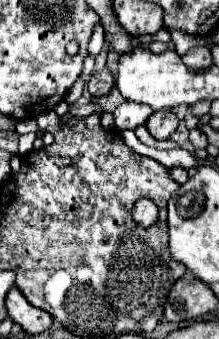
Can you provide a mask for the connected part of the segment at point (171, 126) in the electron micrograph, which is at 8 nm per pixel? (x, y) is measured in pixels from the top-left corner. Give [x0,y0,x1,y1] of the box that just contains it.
[146,110,178,140]

